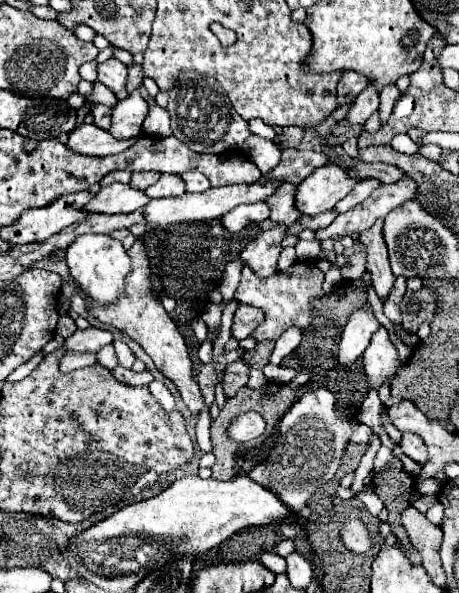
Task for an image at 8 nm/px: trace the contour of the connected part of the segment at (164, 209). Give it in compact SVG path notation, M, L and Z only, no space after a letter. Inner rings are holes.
M269 180L265 184L261 184L261 182L253 182L253 184L229 184L229 186L221 186L221 188L209 188L205 192L199 192L199 194L185 192L183 196L177 196L177 198L151 200L145 206L145 218L149 222L147 228L167 226L167 224L175 224L175 222L199 222L199 220L221 218L223 214L227 214L229 210L233 210L239 204L255 204L255 202L267 200L267 196L275 194L281 184L283 182L279 182L279 180Z

